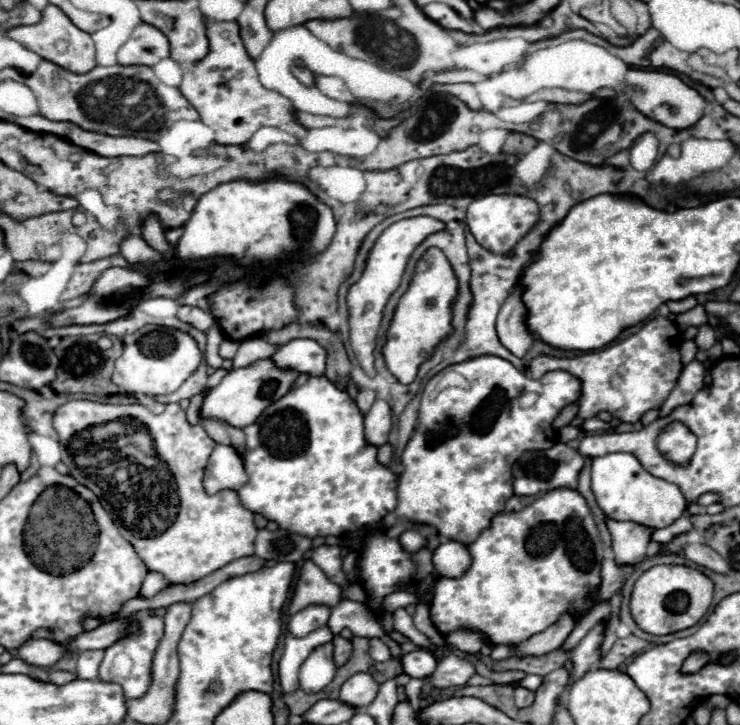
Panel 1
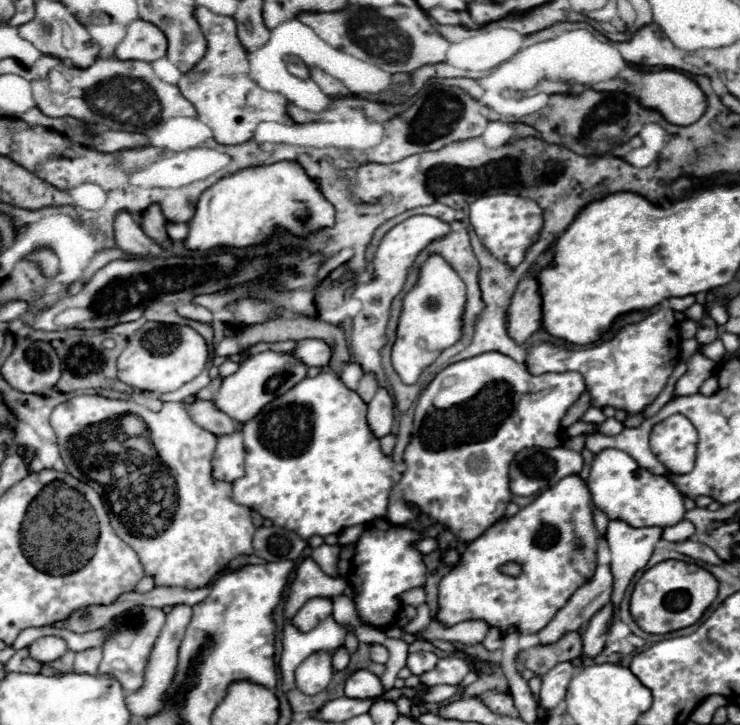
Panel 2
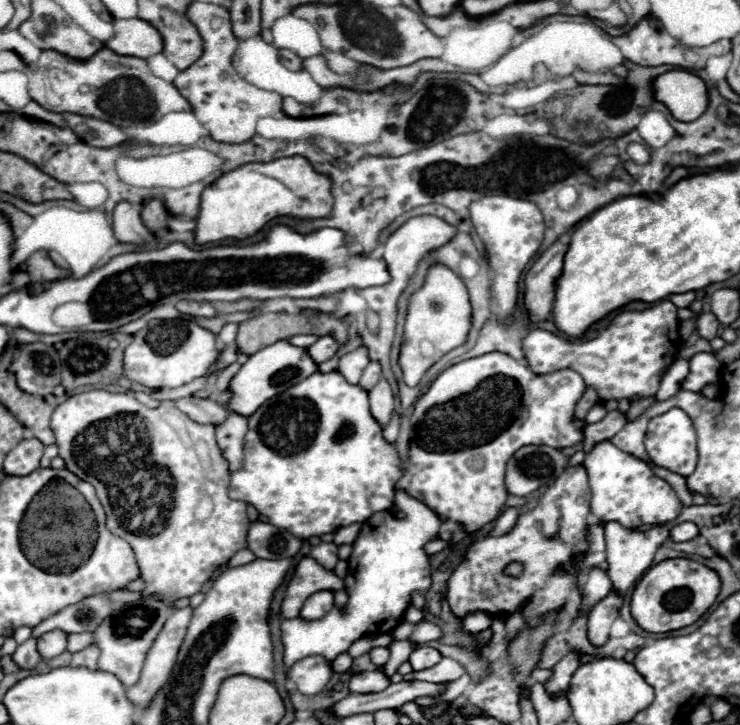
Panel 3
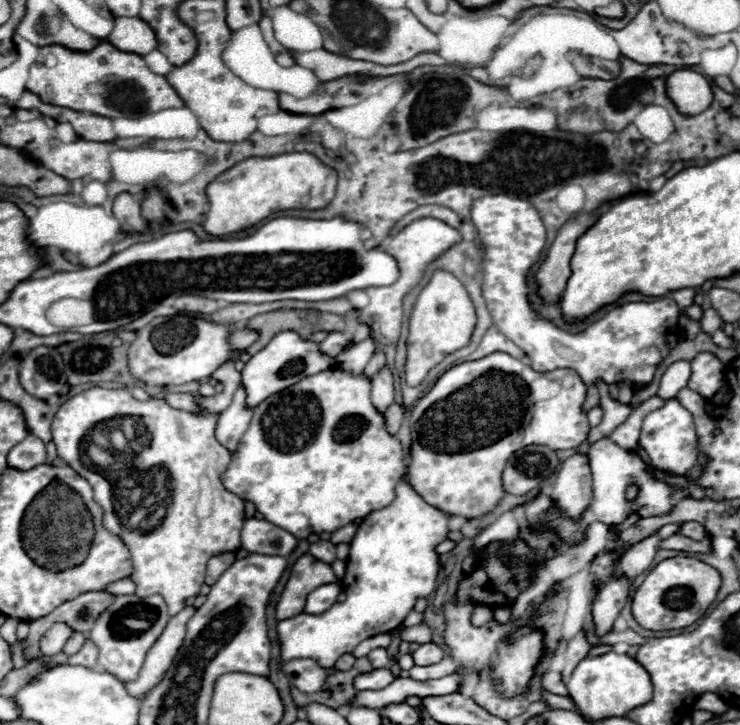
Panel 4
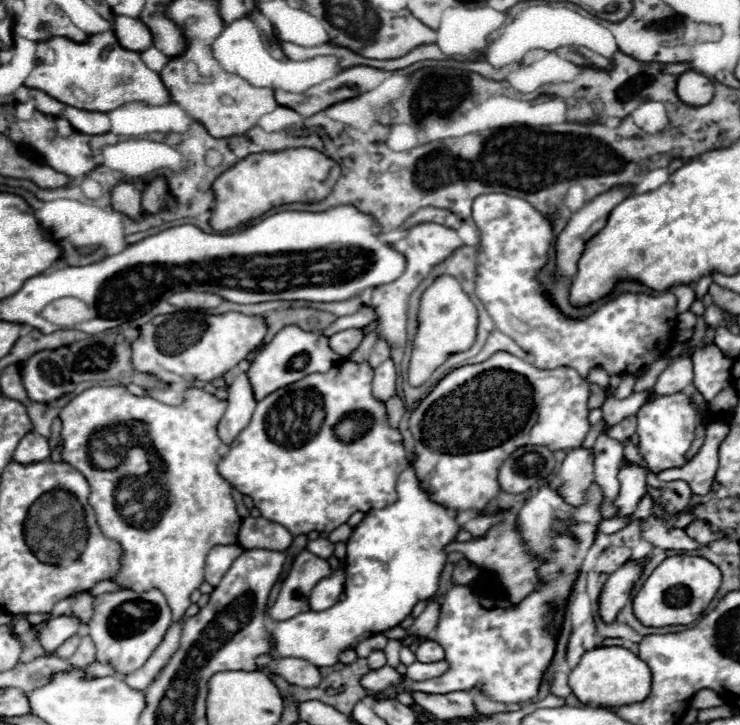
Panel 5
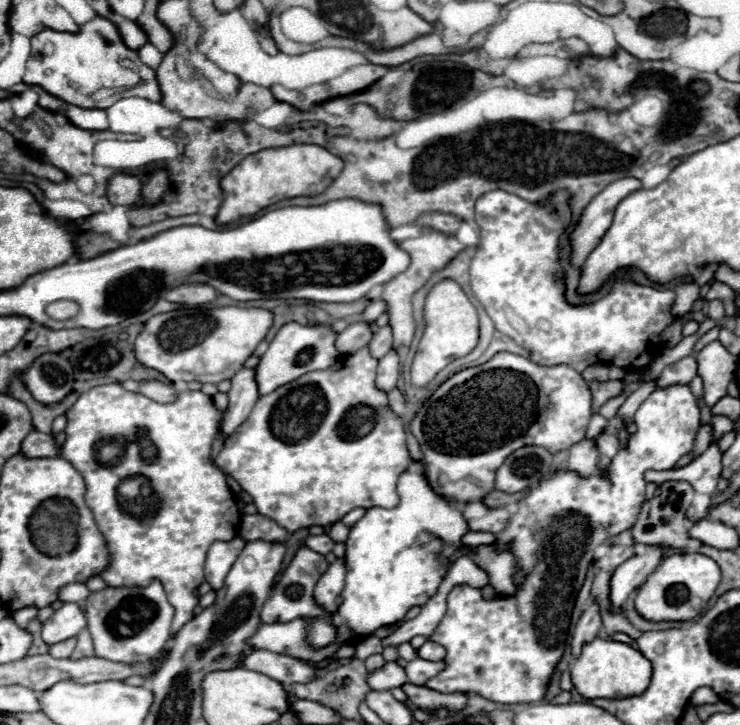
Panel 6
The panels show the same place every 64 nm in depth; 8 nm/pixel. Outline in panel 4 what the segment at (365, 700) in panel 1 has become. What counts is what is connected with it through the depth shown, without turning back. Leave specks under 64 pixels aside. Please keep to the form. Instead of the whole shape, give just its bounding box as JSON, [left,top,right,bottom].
[354,668,394,690]

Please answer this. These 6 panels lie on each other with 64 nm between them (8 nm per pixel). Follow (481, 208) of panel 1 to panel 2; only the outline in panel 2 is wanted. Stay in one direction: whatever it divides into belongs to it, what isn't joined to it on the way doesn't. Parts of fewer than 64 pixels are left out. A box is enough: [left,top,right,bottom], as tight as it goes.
[470,196,542,268]

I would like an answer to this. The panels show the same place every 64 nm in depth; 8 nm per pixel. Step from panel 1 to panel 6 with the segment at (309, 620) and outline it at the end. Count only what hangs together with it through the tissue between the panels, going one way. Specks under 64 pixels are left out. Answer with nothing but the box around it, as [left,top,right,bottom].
[314,558,346,612]

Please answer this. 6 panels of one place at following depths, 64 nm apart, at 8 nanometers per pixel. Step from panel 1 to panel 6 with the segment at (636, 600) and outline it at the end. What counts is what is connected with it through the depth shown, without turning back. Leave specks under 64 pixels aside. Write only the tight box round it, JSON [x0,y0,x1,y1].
[636,554,720,622]

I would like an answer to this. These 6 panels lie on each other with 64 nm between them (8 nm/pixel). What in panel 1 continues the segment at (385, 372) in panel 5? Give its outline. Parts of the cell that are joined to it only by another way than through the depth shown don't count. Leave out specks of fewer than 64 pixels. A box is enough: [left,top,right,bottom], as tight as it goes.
[364,398,392,446]

